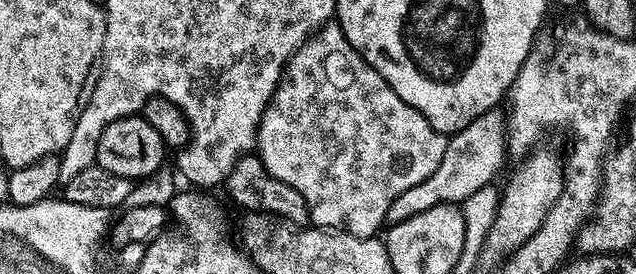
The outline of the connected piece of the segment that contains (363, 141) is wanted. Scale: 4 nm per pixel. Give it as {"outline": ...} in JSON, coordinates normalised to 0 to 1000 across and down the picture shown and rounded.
{"outline":[[[516,88],[484,139],[451,226],[445,288],[410,423],[404,573],[436,657],[480,715],[491,828],[586,869],[604,836],[612,745],[649,672],[662,672],[693,599],[703,511],[704,493],[681,467],[656,394],[637,380],[618,336],[615,310],[549,161],[535,95]]]}

